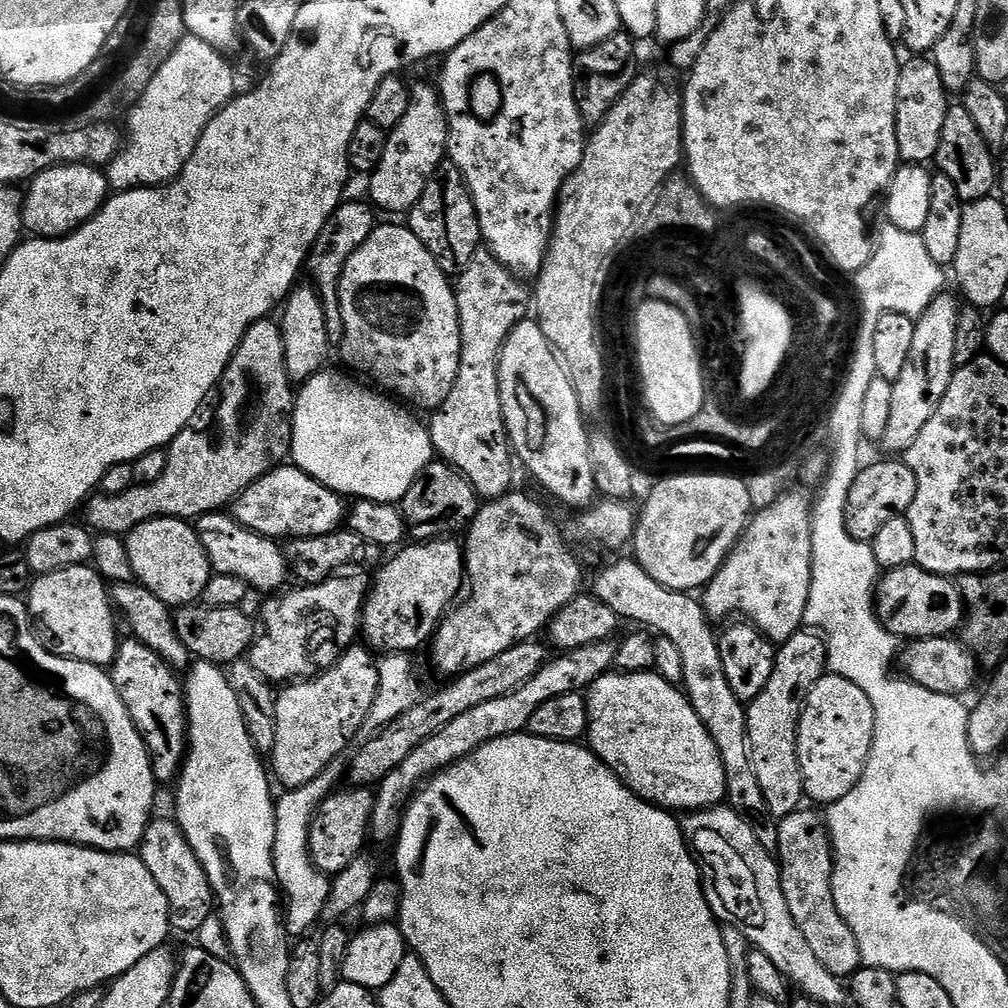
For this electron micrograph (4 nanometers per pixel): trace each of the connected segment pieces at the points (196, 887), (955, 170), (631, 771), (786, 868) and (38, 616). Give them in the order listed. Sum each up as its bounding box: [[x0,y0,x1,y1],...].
[[138,819,216,933],[934,103,998,202],[587,670,726,814],[775,810,862,978],[26,564,118,665]]

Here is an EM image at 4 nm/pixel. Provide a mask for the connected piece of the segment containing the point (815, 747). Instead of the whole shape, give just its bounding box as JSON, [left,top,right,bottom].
[798,675,874,806]

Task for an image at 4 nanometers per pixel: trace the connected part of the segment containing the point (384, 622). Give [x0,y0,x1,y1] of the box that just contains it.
[360,539,466,654]

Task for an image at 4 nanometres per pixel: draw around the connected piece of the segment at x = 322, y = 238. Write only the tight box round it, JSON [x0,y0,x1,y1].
[306,200,378,346]

